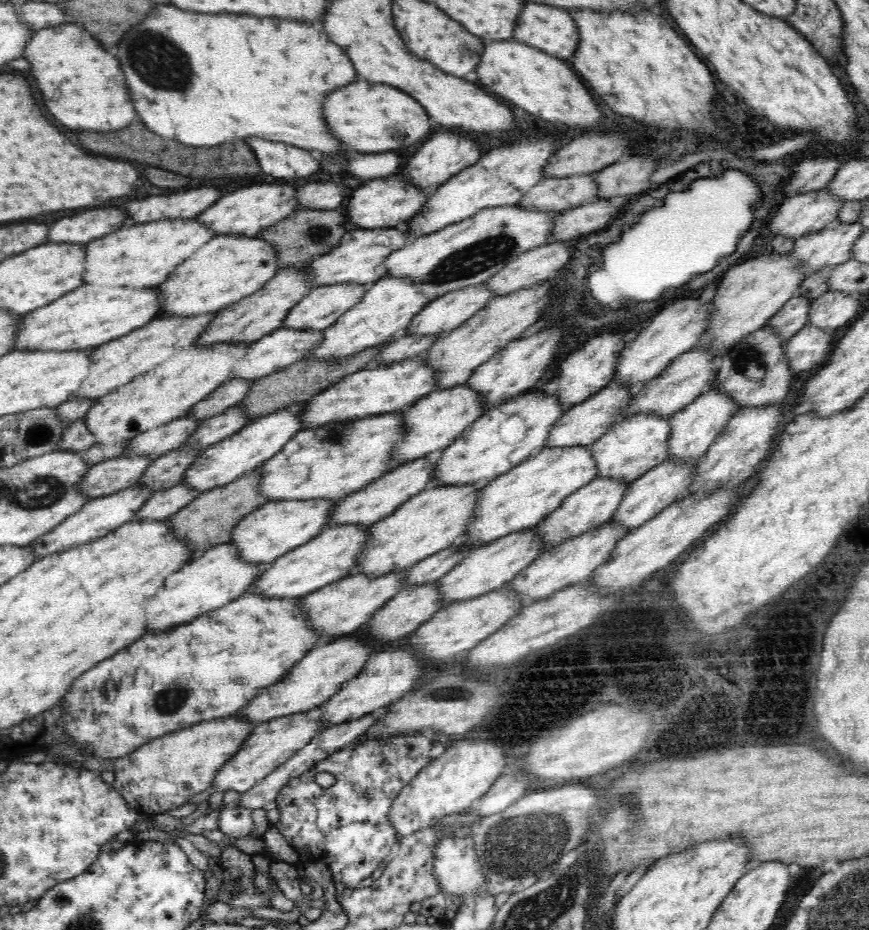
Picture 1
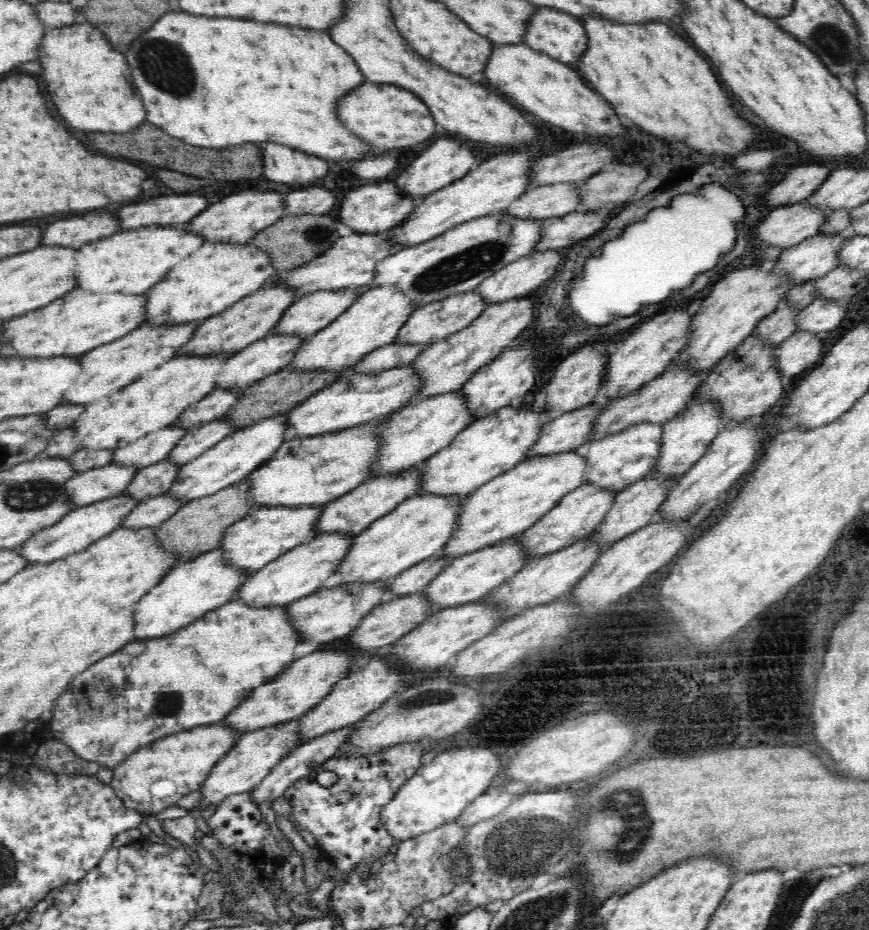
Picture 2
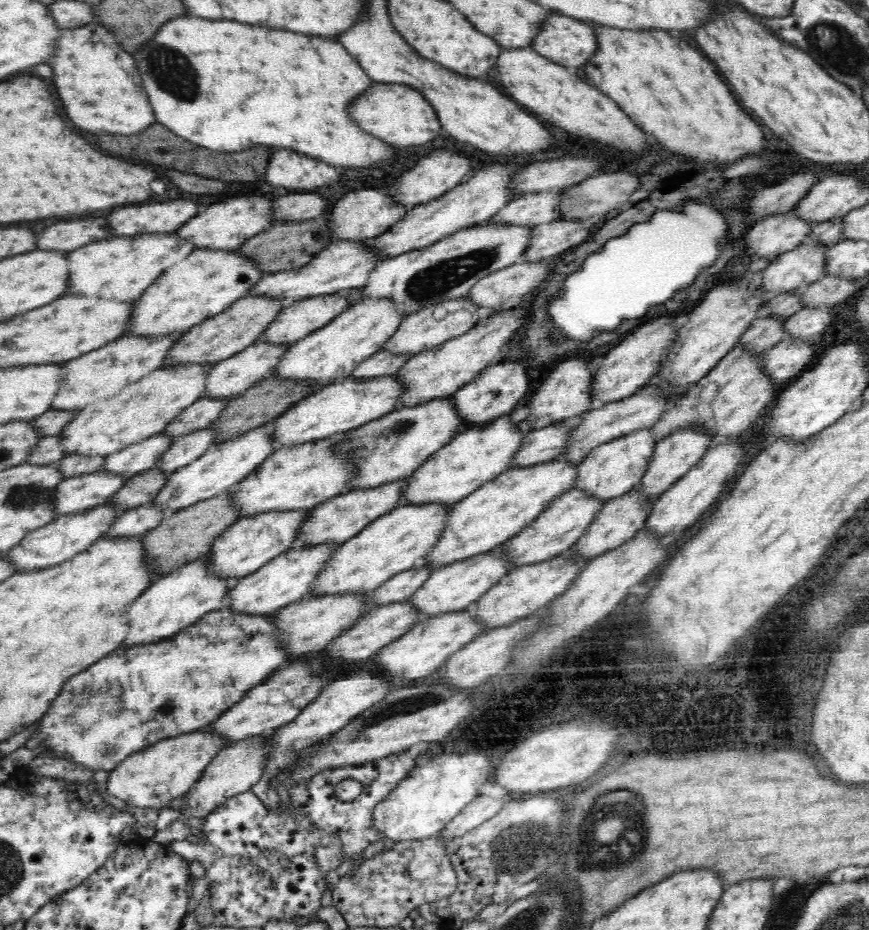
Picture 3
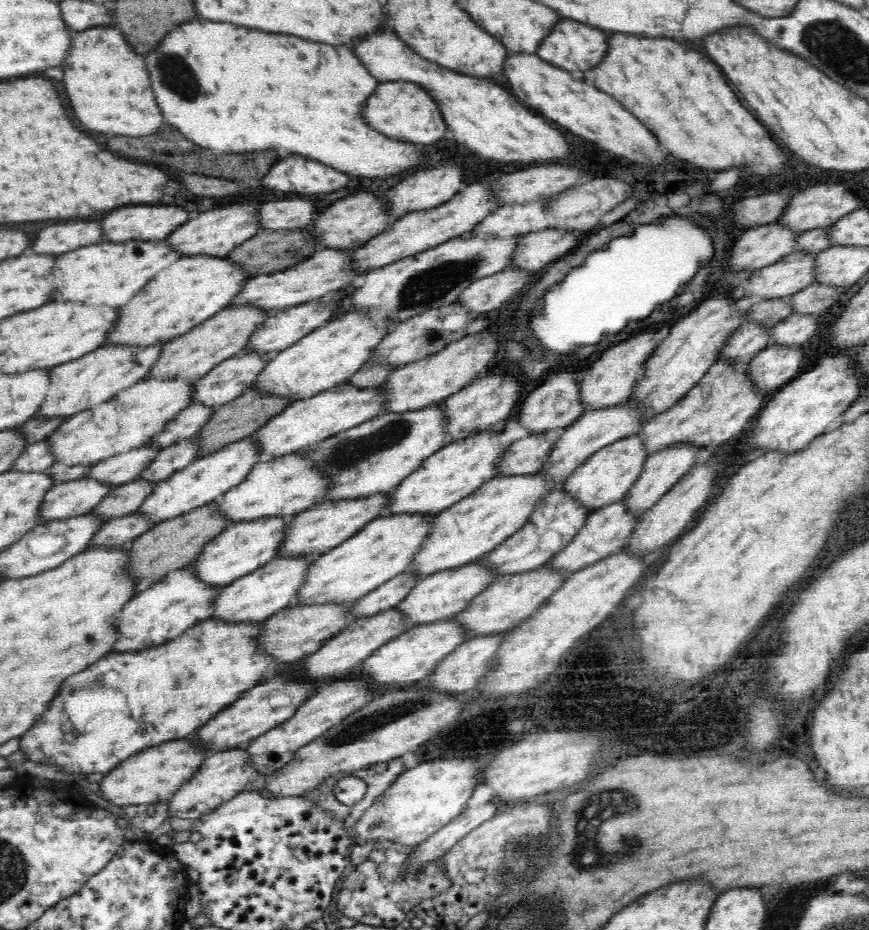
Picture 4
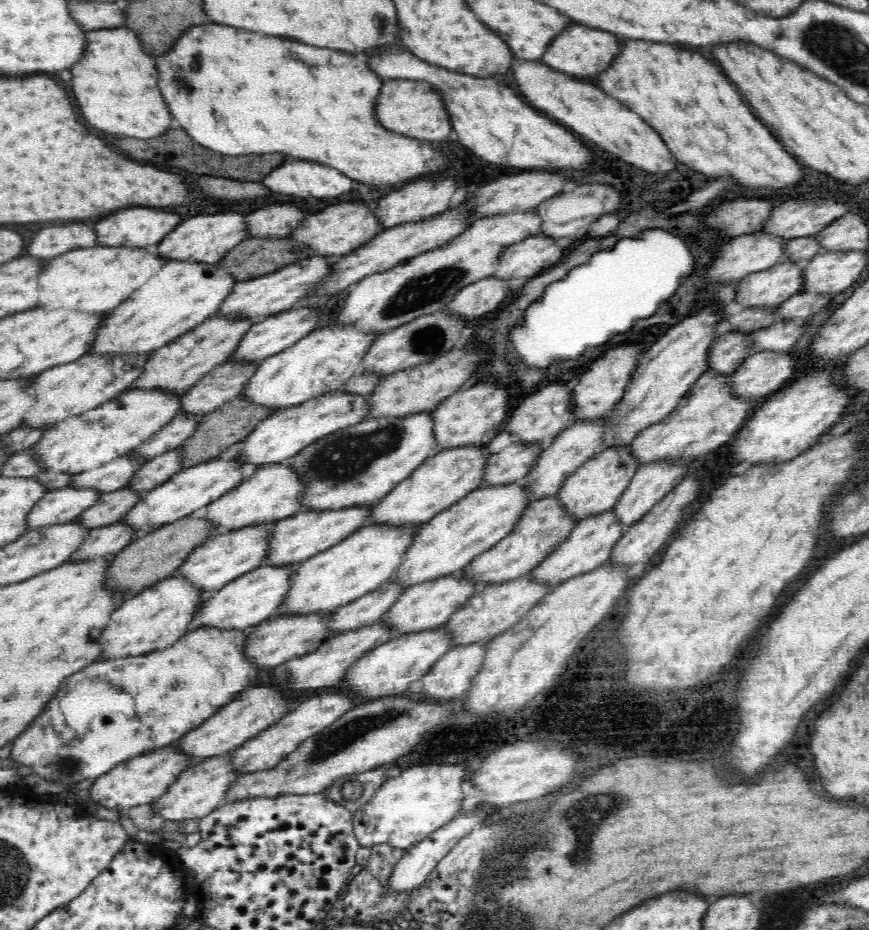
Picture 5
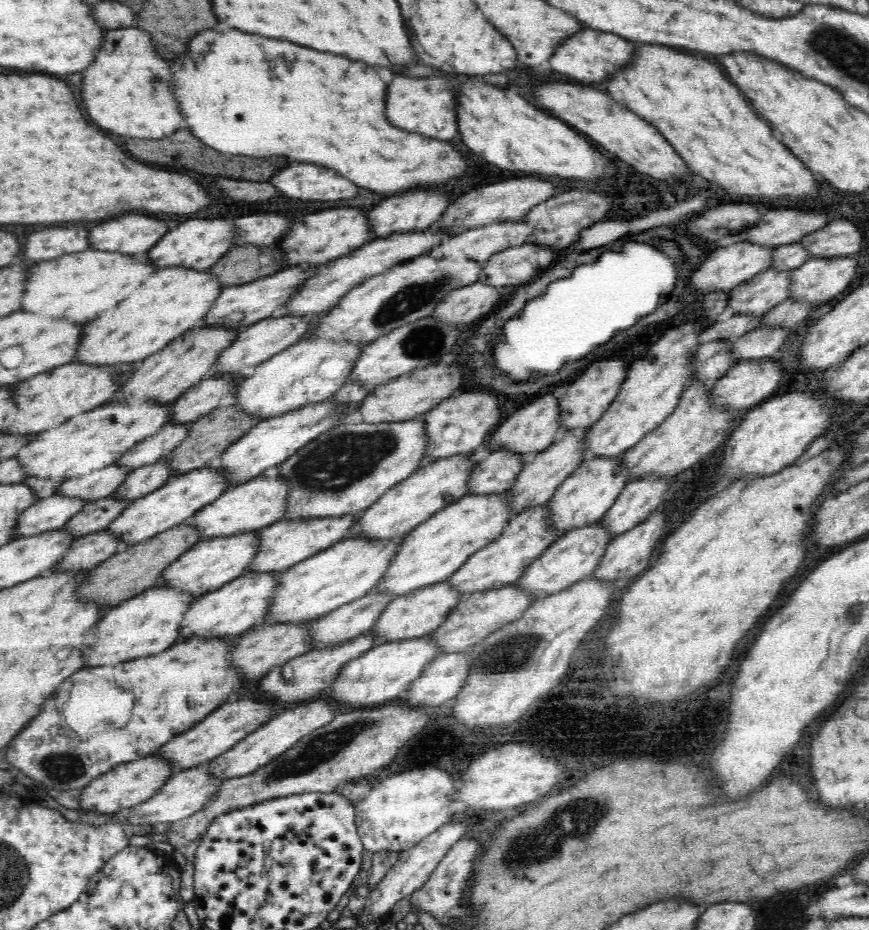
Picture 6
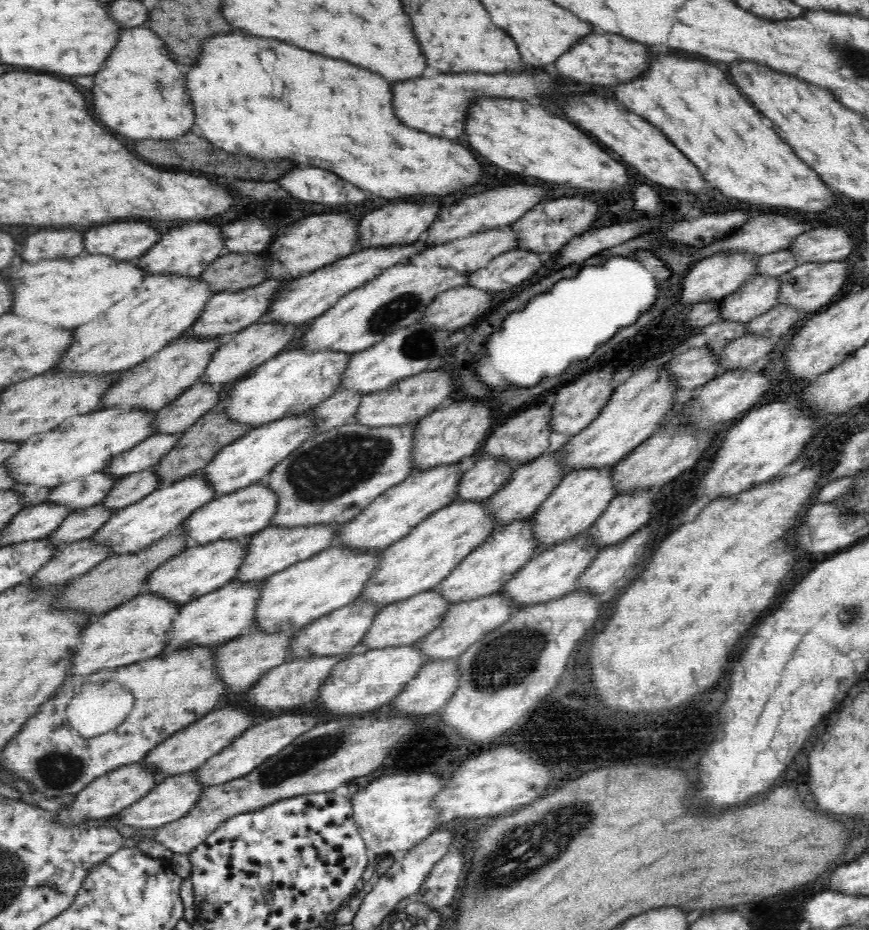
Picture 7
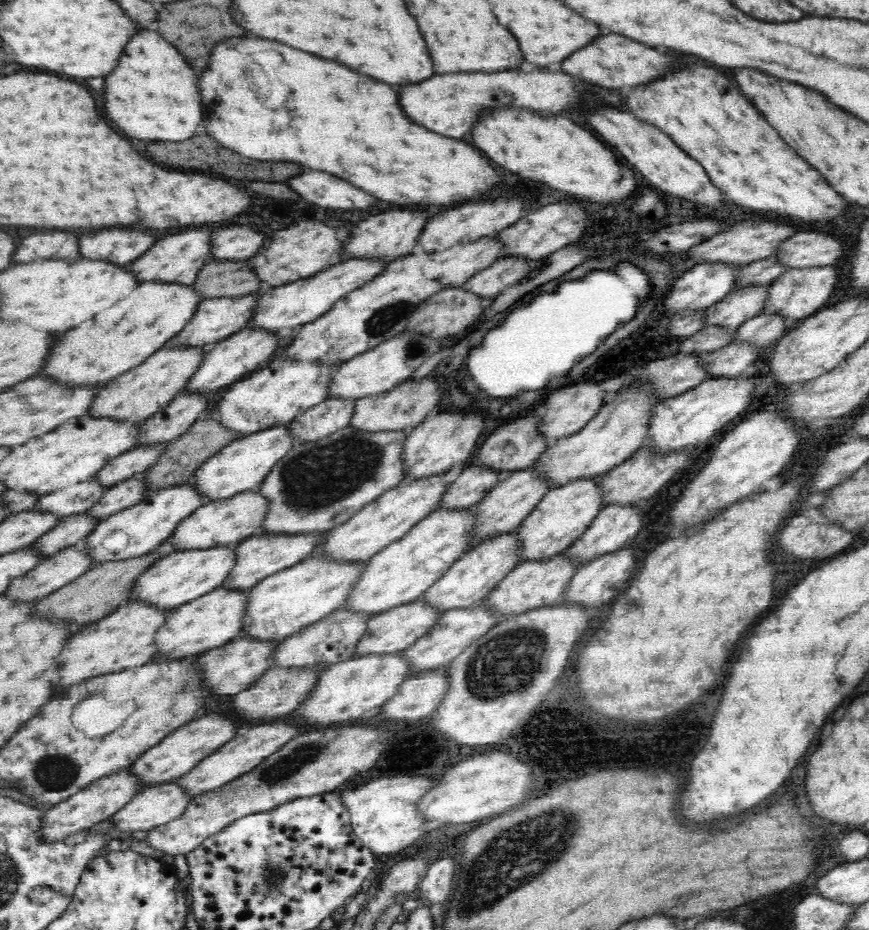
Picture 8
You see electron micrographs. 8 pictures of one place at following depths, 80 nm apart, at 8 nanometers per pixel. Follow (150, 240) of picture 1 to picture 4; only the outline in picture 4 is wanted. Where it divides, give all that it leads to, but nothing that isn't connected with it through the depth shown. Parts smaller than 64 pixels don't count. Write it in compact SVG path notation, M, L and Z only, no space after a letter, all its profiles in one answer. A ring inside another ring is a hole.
M126 242L126 244L96 244L62 254L56 260L52 272L50 302L84 304L98 308L120 308L124 306L154 274L174 264L180 256L172 254L164 242L158 246L148 242Z

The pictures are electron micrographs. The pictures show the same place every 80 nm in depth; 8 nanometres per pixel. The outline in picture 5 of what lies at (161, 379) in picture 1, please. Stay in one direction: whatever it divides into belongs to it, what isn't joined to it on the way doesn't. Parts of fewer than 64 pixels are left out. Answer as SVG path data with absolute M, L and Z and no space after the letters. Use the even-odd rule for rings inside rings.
M127 389L98 408L65 418L58 426L50 427L27 452L38 472L70 476L88 473L128 454L140 442L162 430L179 413L178 402L179 397Z

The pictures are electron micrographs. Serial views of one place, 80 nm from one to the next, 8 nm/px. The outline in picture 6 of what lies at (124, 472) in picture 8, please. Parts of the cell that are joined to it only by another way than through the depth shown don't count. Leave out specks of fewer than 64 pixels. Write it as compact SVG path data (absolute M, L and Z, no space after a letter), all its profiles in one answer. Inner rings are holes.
M164 426L158 434L149 436L120 455L116 465L126 472L156 464L166 458L182 442L188 428Z

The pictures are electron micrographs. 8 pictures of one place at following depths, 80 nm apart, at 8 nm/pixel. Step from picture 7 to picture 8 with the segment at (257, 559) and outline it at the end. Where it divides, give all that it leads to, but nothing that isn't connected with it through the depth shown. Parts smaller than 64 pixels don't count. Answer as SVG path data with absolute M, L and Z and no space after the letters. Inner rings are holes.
M258 533L251 535L233 547L234 566L230 568L230 572L226 574L226 578L222 580L222 584L218 584L218 587L230 591L248 592L248 590L254 588L261 580L281 570L286 570L298 564L304 557L311 555L312 550L314 550L318 542L320 542L321 535L322 534L297 534L291 537L287 537L286 535L274 537Z

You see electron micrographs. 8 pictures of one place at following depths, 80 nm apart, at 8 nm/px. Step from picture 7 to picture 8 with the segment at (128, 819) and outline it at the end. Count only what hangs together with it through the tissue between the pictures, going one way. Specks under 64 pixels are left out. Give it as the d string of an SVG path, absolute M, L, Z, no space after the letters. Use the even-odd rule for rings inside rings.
M176 782L143 788L109 818L114 824L111 830L121 836L152 830L178 818L188 801Z

